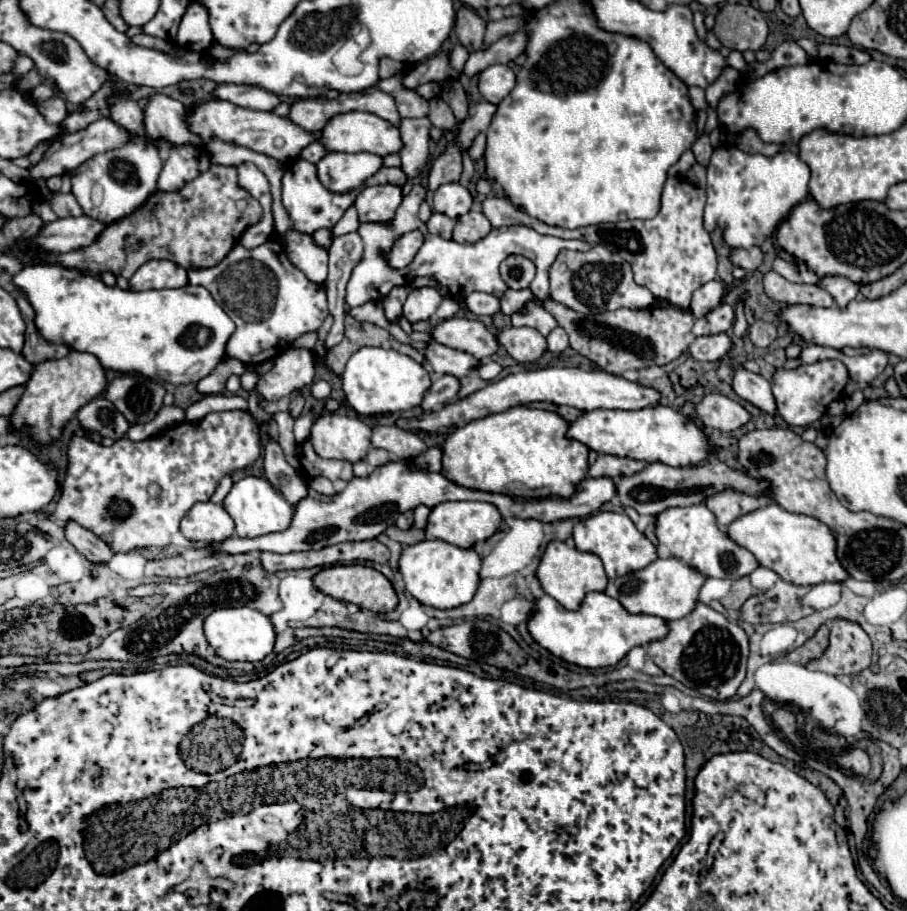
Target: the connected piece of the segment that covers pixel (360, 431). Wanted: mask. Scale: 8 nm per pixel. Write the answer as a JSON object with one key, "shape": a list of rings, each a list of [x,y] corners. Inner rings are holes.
{"shape":[[[337,413],[321,415],[311,425],[309,441],[319,457],[359,461],[369,451],[371,427],[361,419],[351,419]]]}

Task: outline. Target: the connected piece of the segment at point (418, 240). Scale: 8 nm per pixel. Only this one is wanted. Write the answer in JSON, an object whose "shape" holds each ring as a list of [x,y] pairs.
{"shape":[[[405,233],[393,241],[393,247],[389,251],[381,251],[381,255],[389,263],[389,267],[405,269],[415,259],[421,245],[423,245],[421,233]]]}

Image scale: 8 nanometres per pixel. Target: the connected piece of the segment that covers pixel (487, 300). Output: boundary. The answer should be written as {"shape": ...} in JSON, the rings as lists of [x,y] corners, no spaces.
{"shape":[[[469,293],[465,297],[465,307],[475,315],[495,315],[499,311],[499,299],[489,293]]]}

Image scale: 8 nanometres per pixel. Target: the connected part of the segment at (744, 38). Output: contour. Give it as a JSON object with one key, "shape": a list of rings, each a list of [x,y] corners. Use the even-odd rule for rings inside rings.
{"shape":[[[725,5],[713,27],[719,41],[737,51],[757,51],[765,45],[769,27],[763,15],[751,5]]]}

